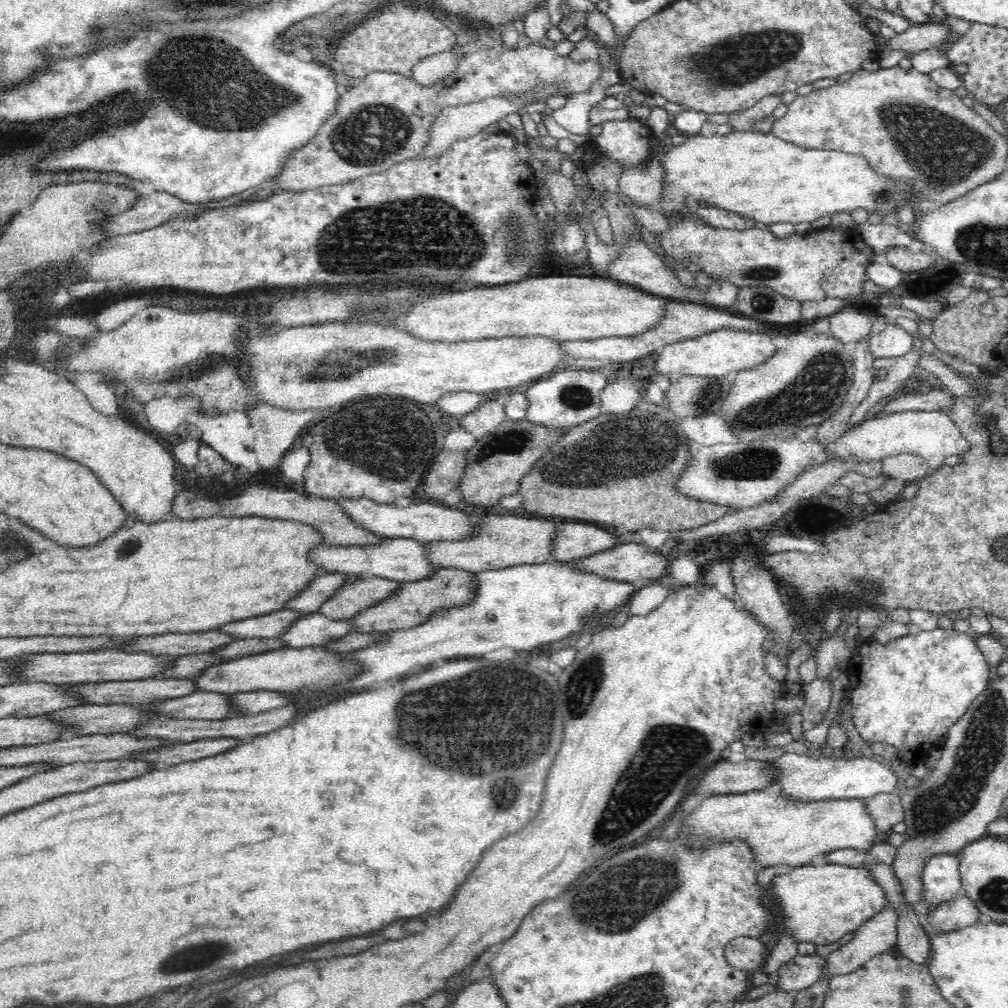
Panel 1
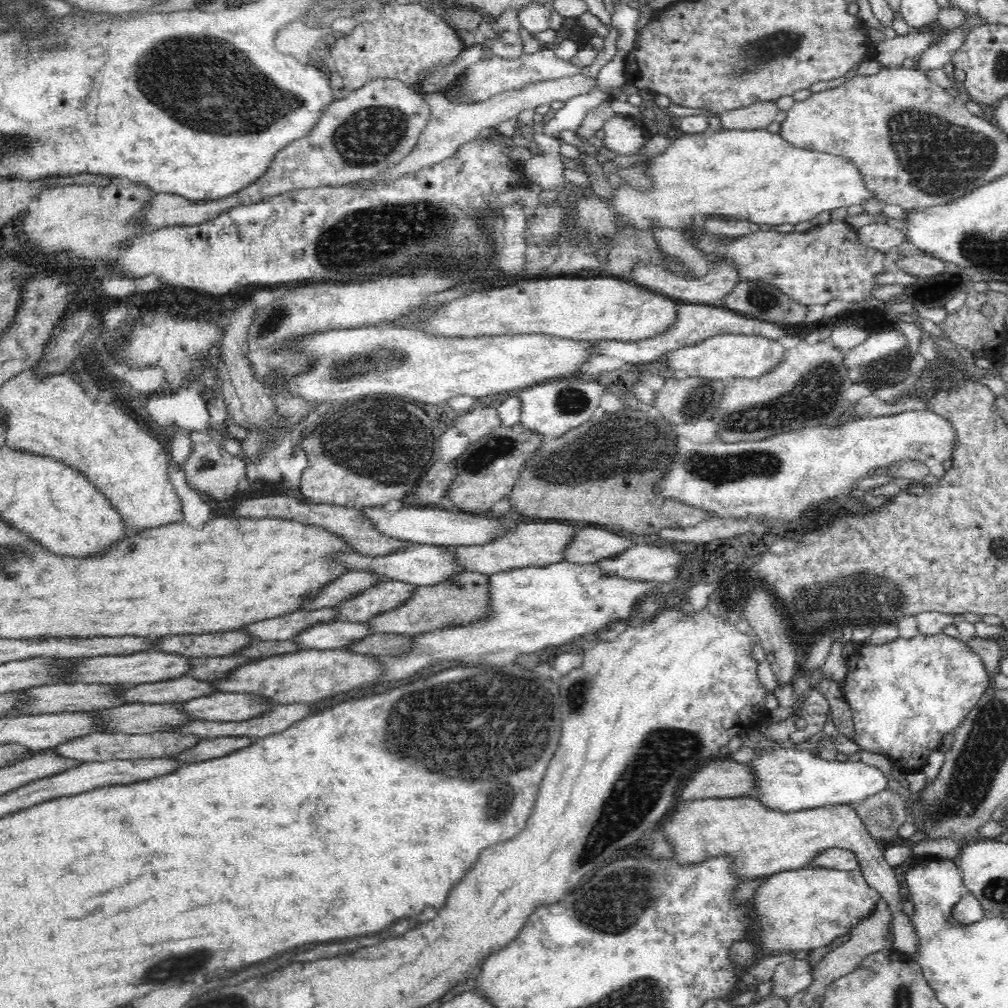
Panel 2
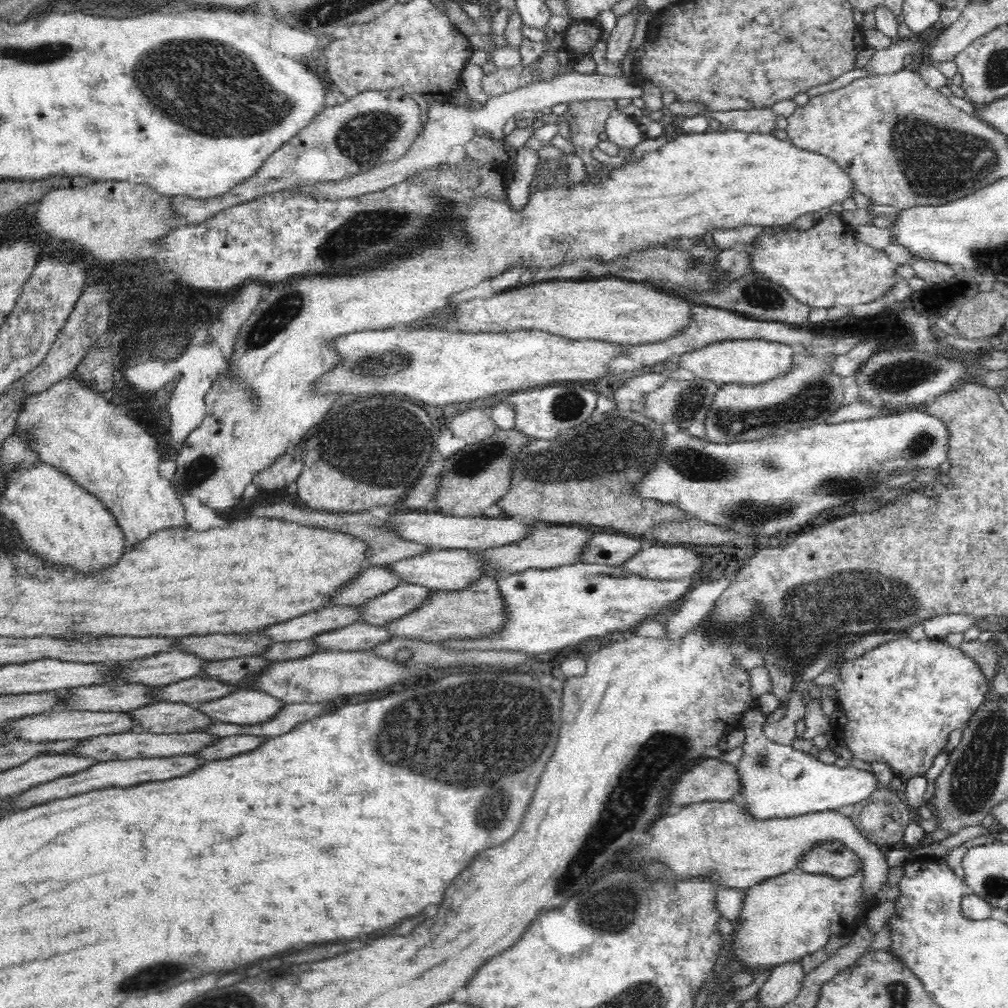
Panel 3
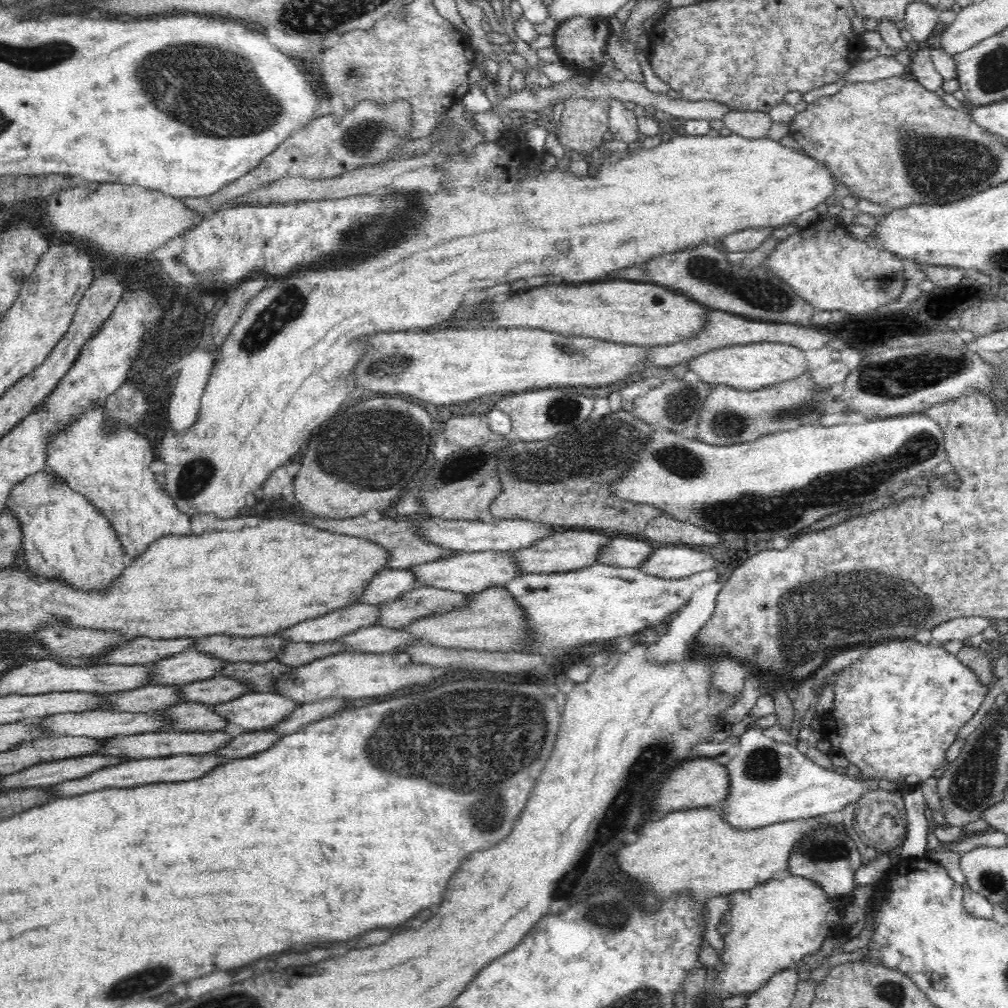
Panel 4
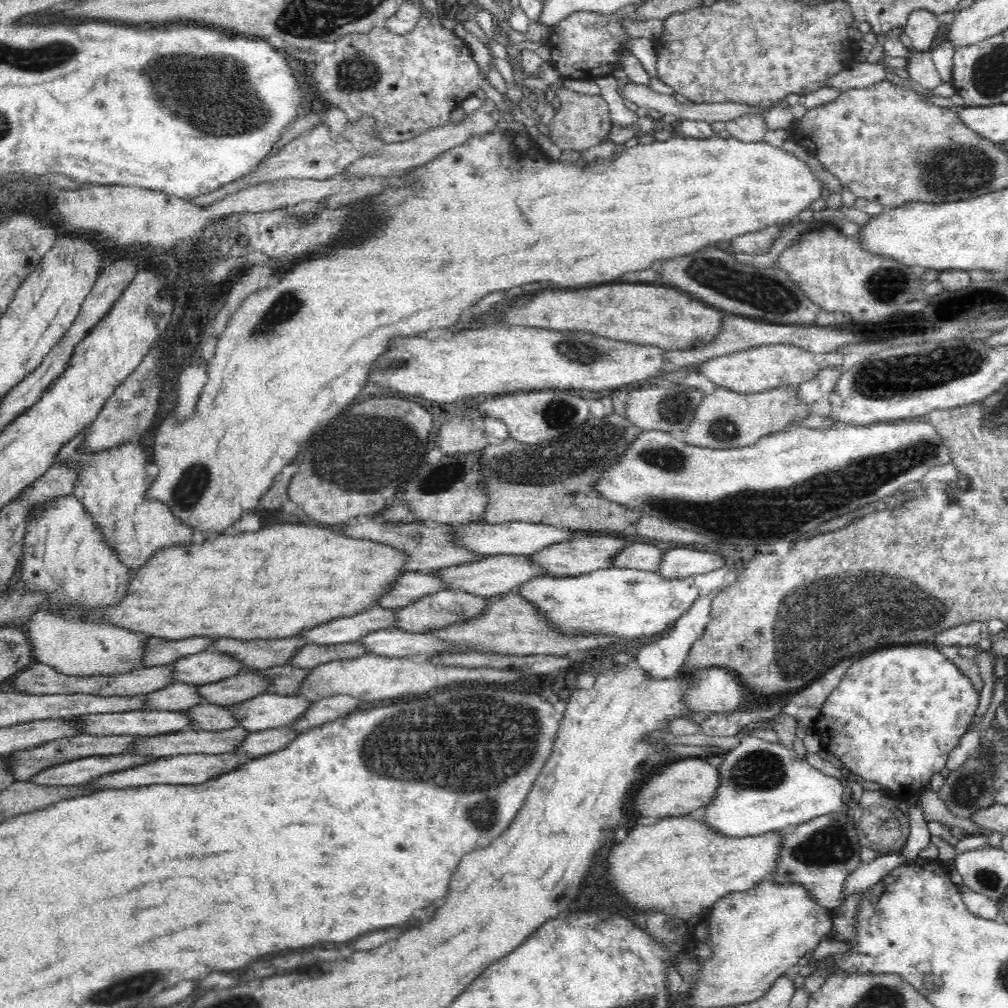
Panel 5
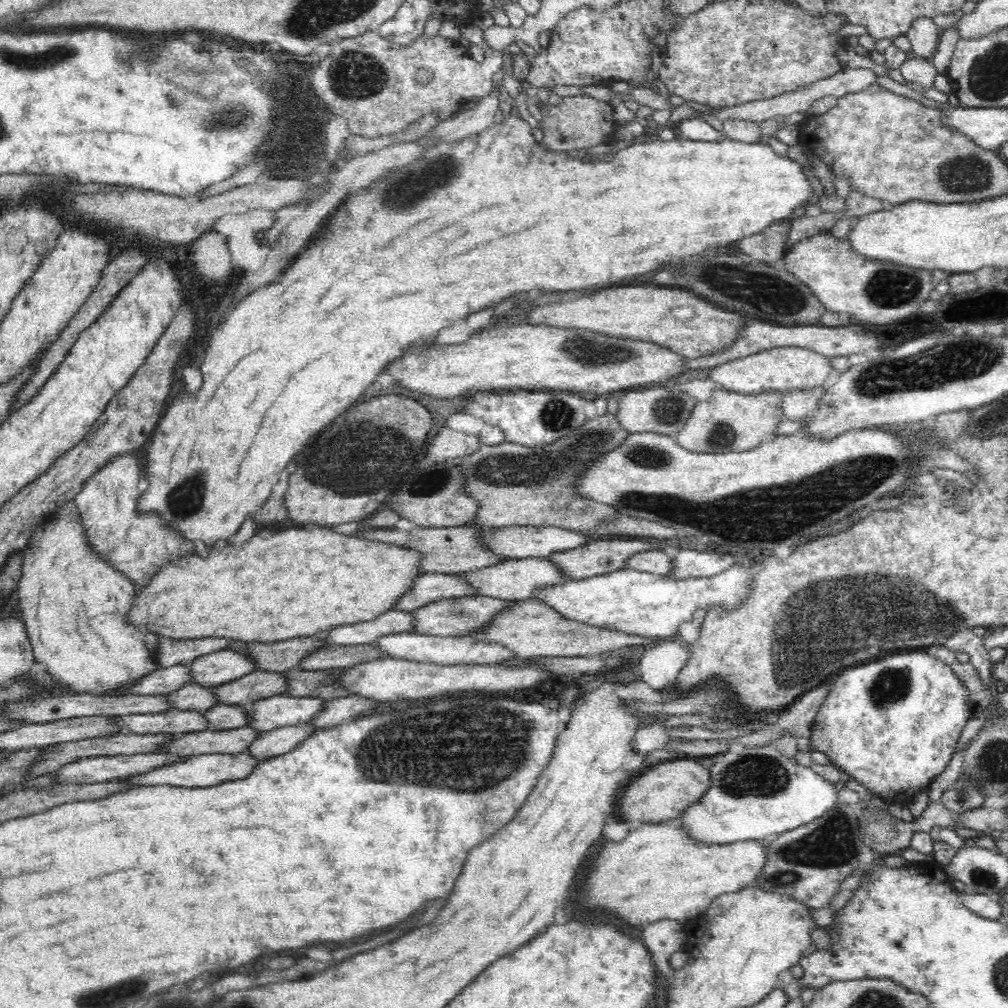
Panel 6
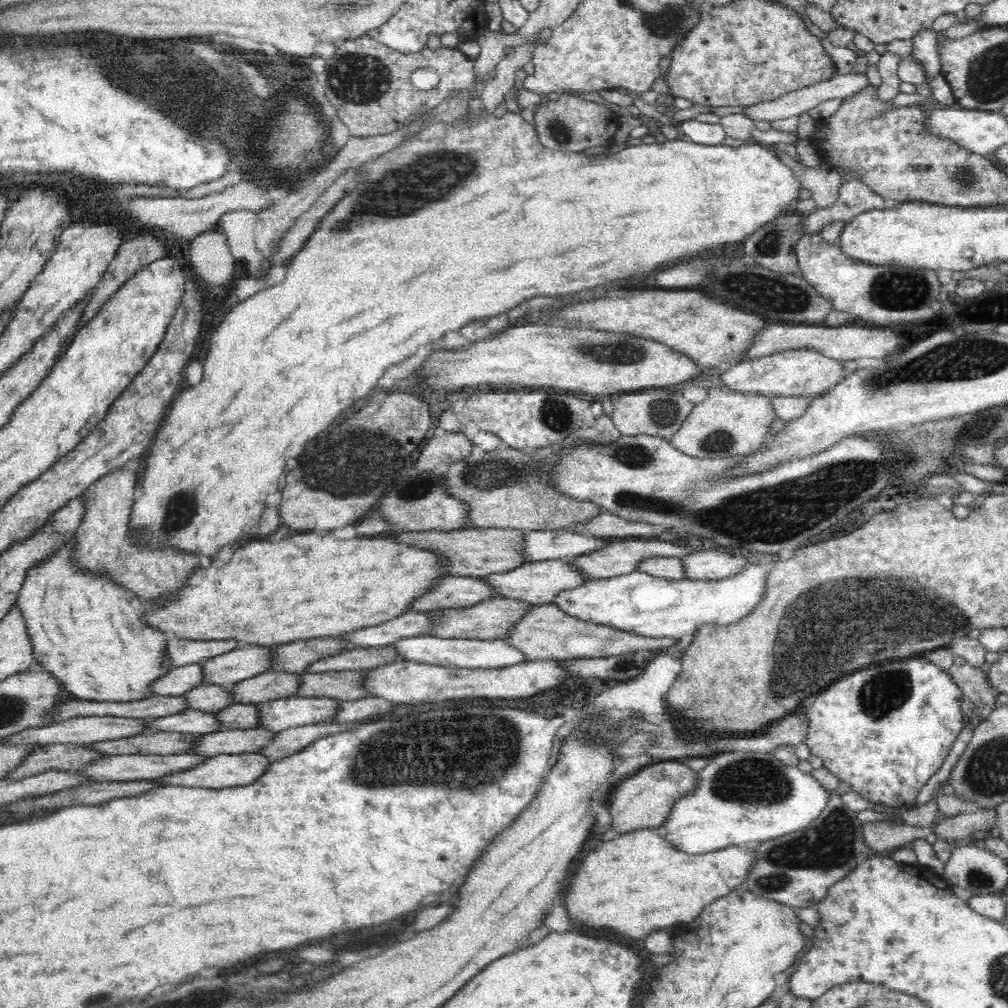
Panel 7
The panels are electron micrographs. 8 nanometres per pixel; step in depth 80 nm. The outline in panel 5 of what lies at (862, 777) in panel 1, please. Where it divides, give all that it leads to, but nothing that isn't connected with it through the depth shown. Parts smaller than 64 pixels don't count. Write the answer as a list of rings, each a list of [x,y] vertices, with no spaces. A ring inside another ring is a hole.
[[[754,733],[744,737],[736,748],[724,752],[718,776],[718,790],[695,817],[702,819],[714,834],[730,838],[791,829],[817,816],[838,812],[847,798],[842,779],[812,767],[806,759],[794,753],[792,747],[767,742]]]

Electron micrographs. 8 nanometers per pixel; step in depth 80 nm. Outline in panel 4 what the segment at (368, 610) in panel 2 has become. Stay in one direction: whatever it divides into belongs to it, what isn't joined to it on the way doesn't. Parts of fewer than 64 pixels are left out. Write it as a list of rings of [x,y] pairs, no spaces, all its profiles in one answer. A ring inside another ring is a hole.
[[[418,587],[400,598],[379,604],[376,625],[402,629],[416,619],[432,613],[457,609],[469,601],[469,595],[434,587]]]

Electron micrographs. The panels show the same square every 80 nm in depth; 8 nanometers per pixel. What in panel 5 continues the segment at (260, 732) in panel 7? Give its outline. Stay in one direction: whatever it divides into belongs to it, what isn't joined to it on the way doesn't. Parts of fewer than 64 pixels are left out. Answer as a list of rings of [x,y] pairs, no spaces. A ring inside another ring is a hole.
[[[240,725],[219,731],[180,730],[139,737],[129,746],[129,752],[158,759],[187,754],[224,754],[232,752],[248,733],[249,730]]]

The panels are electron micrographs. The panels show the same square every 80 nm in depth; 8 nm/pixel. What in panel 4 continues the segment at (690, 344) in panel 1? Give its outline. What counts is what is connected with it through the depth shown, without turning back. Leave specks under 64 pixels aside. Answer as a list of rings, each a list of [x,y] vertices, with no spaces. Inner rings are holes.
[[[752,343],[748,346],[732,346],[708,352],[688,363],[701,380],[711,385],[726,385],[740,391],[758,391],[776,383],[789,382],[800,378],[808,370],[808,361],[802,349],[791,344]]]

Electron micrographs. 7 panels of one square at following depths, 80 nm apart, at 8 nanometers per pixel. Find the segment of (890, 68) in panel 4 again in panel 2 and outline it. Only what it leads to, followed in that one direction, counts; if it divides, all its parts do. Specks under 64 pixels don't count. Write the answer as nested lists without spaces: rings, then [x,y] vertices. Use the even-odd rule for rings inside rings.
[[[917,30],[905,35],[896,35],[894,38],[885,38],[881,43],[873,44],[873,58],[880,63],[883,68],[900,68],[906,58],[914,58],[925,52],[934,43],[932,32],[920,33]]]

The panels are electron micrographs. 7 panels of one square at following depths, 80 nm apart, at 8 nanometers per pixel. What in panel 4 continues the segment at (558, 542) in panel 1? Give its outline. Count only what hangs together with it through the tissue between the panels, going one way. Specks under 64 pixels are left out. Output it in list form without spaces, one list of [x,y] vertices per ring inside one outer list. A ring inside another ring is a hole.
[[[615,537],[612,544],[600,554],[600,562],[606,566],[640,568],[652,556],[650,542],[642,542],[632,538]]]

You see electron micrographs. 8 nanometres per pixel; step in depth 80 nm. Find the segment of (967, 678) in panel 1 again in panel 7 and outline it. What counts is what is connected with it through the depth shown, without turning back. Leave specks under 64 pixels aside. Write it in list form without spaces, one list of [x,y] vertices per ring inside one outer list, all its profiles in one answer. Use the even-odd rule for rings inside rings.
[[[924,657],[892,660],[853,674],[834,682],[807,701],[805,708],[802,707],[806,715],[806,744],[810,746],[811,754],[824,760],[826,770],[838,777],[840,782],[844,780],[852,784],[862,798],[882,806],[885,806],[884,802],[898,806],[896,794],[900,790],[902,802],[912,808],[922,786],[940,770],[952,743],[964,728],[961,707],[964,695],[947,670]]]

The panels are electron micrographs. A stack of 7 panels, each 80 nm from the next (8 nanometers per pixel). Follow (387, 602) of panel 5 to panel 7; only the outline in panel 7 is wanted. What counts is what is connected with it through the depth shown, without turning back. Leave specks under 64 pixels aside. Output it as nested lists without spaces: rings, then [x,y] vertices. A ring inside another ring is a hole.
[[[448,575],[412,604],[414,612],[464,608],[486,599],[500,597],[482,578]]]

